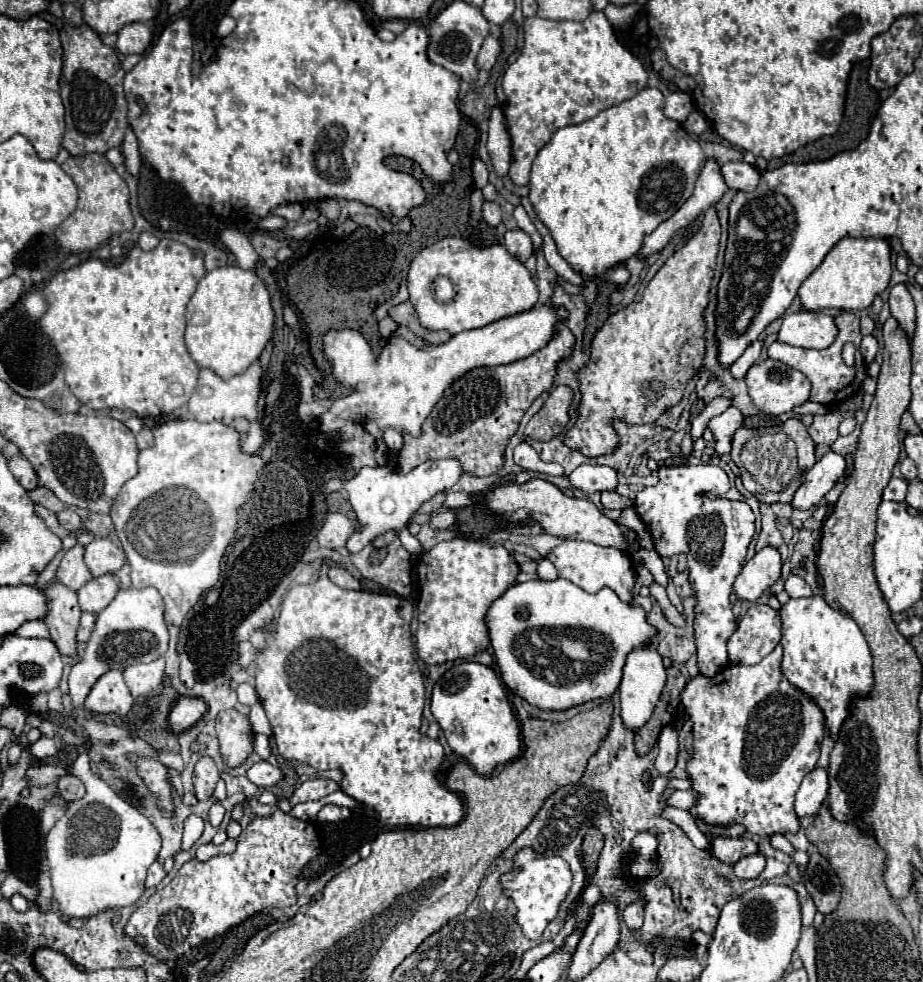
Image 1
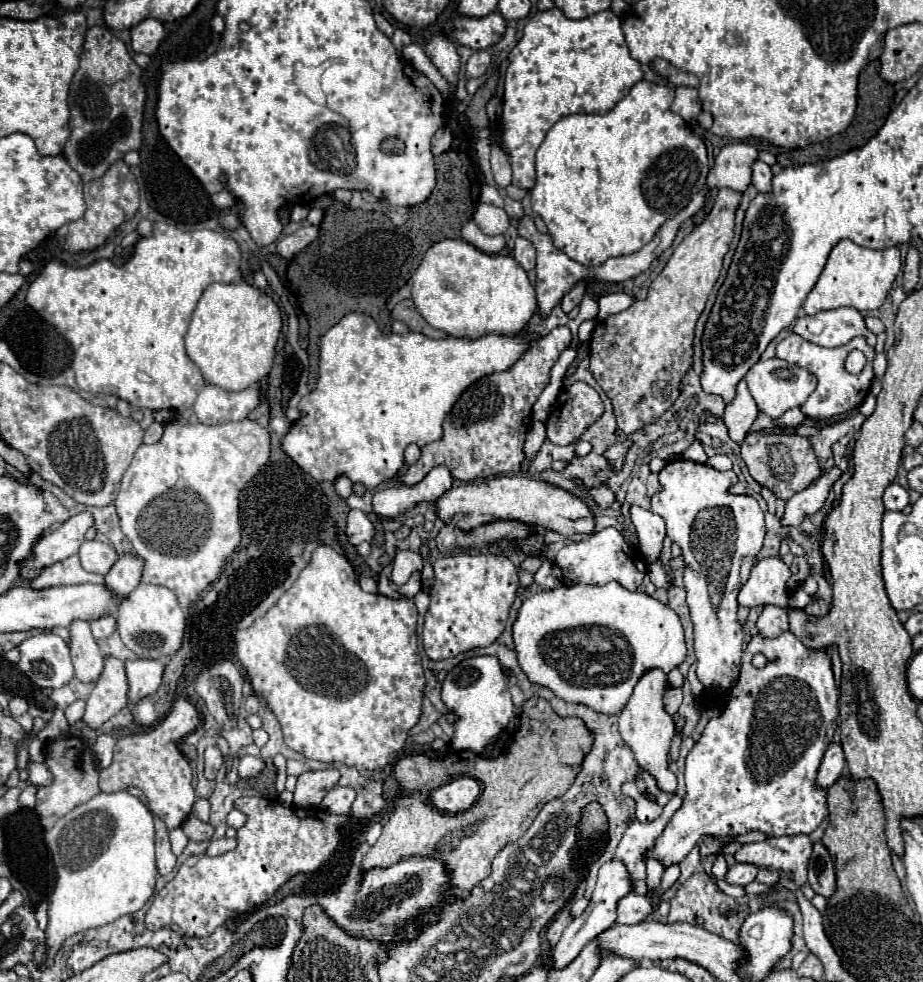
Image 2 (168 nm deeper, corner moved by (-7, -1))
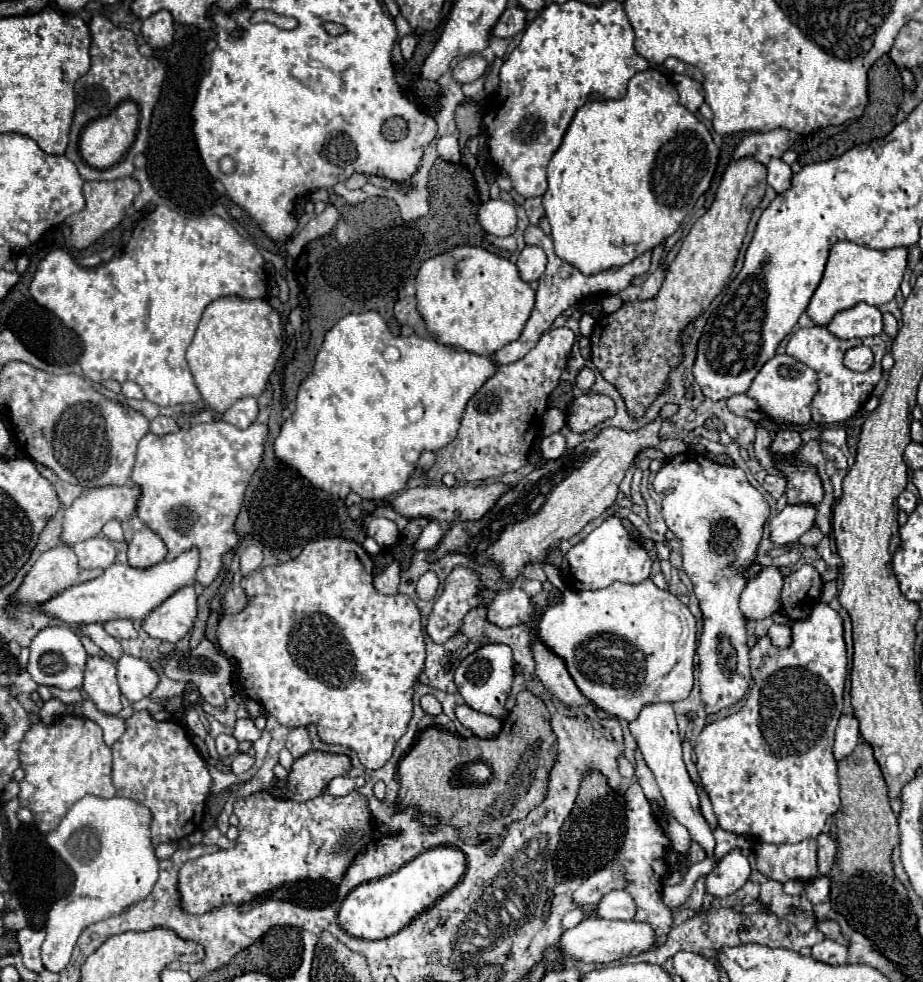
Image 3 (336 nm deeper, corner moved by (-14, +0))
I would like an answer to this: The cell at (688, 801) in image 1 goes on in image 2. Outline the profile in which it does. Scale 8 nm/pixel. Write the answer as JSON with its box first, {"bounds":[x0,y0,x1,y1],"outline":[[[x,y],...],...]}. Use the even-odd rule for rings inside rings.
{"bounds":[613,796,681,894],"outline":[[[673,796],[665,808],[663,808],[663,814],[653,820],[651,824],[641,824],[641,822],[633,822],[621,842],[617,844],[617,850],[615,850],[615,856],[613,860],[619,860],[625,864],[627,868],[627,874],[629,874],[629,880],[633,884],[633,890],[635,894],[647,894],[647,874],[645,874],[645,852],[649,848],[655,846],[655,840],[659,838],[659,832],[663,832],[665,824],[671,820],[671,816],[677,812],[677,808],[681,806],[681,796]]]}

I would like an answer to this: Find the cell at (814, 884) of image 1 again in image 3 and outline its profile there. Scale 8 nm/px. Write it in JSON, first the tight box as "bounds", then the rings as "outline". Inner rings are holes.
{"bounds":[816,833,836,877],"outline":[[[820,833],[816,841],[818,841],[818,873],[820,877],[828,877],[836,857],[836,843],[826,833]]]}

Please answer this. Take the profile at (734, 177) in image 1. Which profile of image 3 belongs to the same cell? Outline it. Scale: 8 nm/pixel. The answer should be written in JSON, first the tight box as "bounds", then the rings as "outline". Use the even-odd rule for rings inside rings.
{"bounds":[766,159,792,193],"outline":[[[770,159],[766,169],[768,169],[768,185],[774,187],[776,193],[782,193],[790,187],[792,169],[782,159]]]}

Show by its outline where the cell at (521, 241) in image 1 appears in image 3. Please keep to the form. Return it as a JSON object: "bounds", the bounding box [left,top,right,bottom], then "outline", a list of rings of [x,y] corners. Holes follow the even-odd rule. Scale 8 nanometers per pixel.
{"bounds":[518,245,546,281],"outline":[[[526,245],[518,257],[518,271],[524,281],[538,281],[546,269],[546,255],[540,247]]]}

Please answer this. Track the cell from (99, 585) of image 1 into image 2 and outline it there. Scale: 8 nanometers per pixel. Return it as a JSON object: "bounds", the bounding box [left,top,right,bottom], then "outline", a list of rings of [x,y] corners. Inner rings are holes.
{"bounds":[105,552,143,596],"outline":[[[123,552],[119,554],[117,562],[105,576],[105,584],[117,594],[127,596],[133,592],[133,588],[139,586],[143,574],[143,560],[135,552]]]}

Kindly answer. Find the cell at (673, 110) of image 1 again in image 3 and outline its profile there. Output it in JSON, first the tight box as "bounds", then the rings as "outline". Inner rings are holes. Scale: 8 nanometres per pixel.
{"bounds":[674,75,704,113],"outline":[[[674,75],[674,85],[680,95],[680,105],[688,107],[692,113],[698,113],[700,105],[704,103],[704,87],[686,75]]]}

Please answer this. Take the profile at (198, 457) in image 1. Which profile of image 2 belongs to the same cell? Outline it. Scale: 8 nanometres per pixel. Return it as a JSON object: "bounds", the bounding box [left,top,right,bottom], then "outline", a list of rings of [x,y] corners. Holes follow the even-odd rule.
{"bounds":[115,418,269,612],"outline":[[[189,418],[188,423],[167,424],[159,442],[141,444],[123,474],[121,488],[115,498],[121,530],[131,540],[137,556],[145,560],[141,582],[173,590],[181,608],[187,612],[201,592],[217,580],[227,556],[231,556],[231,552],[239,546],[239,494],[267,460],[269,432],[253,420],[205,426],[199,418],[194,421]]]}

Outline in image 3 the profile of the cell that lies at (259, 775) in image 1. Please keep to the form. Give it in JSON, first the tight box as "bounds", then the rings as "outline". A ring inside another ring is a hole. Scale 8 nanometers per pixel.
{"bounds":[232,753,254,775],"outline":[[[236,753],[234,761],[232,761],[232,771],[236,775],[240,775],[244,771],[250,771],[252,765],[254,765],[254,757],[252,755],[248,755],[248,753]]]}

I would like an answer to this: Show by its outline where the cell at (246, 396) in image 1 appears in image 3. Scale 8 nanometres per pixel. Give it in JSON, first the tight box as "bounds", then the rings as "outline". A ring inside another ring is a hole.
{"bounds":[220,397,258,429],"outline":[[[244,397],[240,401],[236,401],[228,411],[220,413],[220,421],[232,423],[238,429],[244,429],[248,425],[252,425],[256,421],[258,415],[258,405],[254,397]]]}

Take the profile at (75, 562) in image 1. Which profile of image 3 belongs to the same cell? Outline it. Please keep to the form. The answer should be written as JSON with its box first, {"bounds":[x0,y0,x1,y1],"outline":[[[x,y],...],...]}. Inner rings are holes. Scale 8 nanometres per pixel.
{"bounds":[14,545,102,605],"outline":[[[60,545],[42,553],[42,557],[34,563],[30,573],[24,577],[14,599],[20,603],[38,605],[72,585],[98,577],[100,573],[102,569],[82,571],[76,563],[74,551],[68,545]]]}

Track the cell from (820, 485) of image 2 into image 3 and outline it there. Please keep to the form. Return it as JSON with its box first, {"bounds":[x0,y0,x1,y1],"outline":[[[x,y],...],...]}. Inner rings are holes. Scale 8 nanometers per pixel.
{"bounds":[770,503,816,545],"outline":[[[812,503],[786,505],[772,521],[770,521],[770,537],[778,545],[794,543],[802,533],[806,533],[814,525],[816,507]]]}

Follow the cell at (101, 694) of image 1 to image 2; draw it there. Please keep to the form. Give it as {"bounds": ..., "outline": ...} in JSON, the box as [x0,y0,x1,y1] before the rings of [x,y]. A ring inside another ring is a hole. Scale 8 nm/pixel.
{"bounds":[83,656,127,730],"outline":[[[105,656],[105,672],[87,700],[83,722],[89,728],[99,730],[111,716],[115,716],[125,706],[127,706],[125,666],[121,660]]]}

